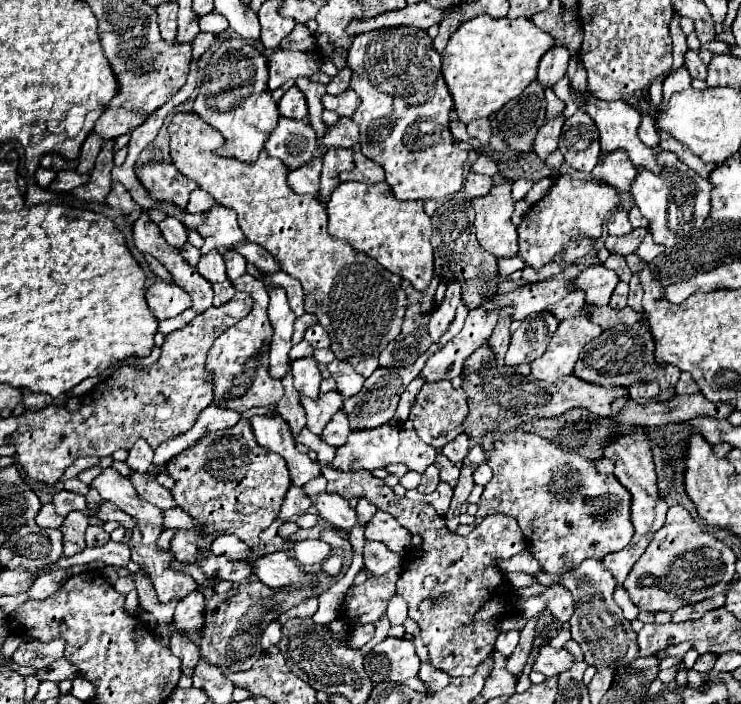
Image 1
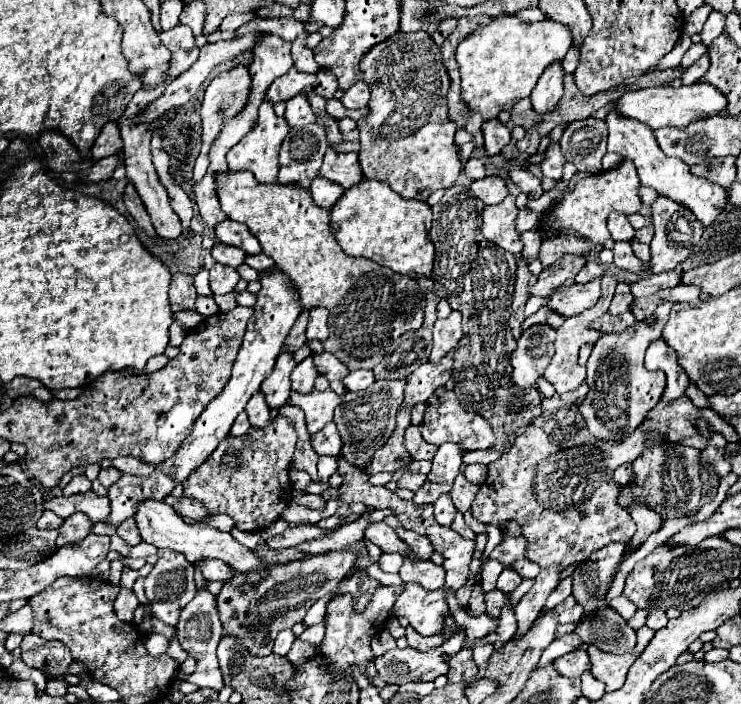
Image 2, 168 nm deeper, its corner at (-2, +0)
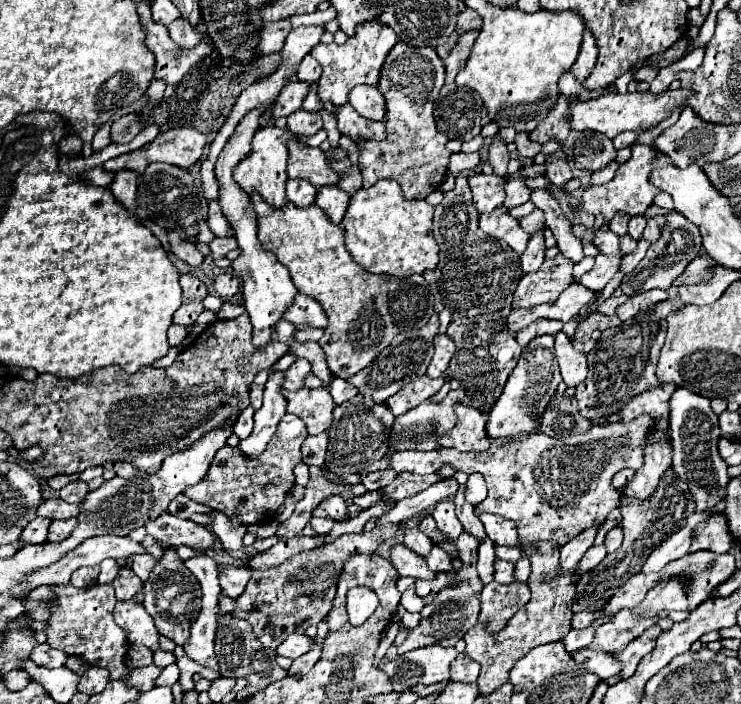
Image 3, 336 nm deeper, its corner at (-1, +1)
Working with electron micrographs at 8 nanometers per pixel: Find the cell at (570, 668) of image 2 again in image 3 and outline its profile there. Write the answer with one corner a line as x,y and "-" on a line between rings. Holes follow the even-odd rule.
580,649
574,653
576,665
584,667
588,673
596,673
600,679
610,679
612,675
620,673
622,665
608,653
604,651
594,651
594,649

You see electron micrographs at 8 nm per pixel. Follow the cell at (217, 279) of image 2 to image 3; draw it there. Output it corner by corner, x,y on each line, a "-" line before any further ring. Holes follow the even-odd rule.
220,273
214,277
214,289
218,297
222,297
224,301
230,301
240,291
240,279
234,277
232,273

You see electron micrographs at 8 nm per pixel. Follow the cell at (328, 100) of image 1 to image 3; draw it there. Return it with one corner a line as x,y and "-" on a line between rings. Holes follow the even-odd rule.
350,105
334,107
334,115
336,115
336,123
338,123
340,133
348,135
352,141
356,141
356,139
382,139
386,135
386,127
382,121
364,119

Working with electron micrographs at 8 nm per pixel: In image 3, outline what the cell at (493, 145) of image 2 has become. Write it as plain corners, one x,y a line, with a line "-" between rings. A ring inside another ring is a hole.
496,133
490,147
488,147
488,163
494,167
496,175
506,177
506,167
508,167
508,149
506,143
500,139
500,135

